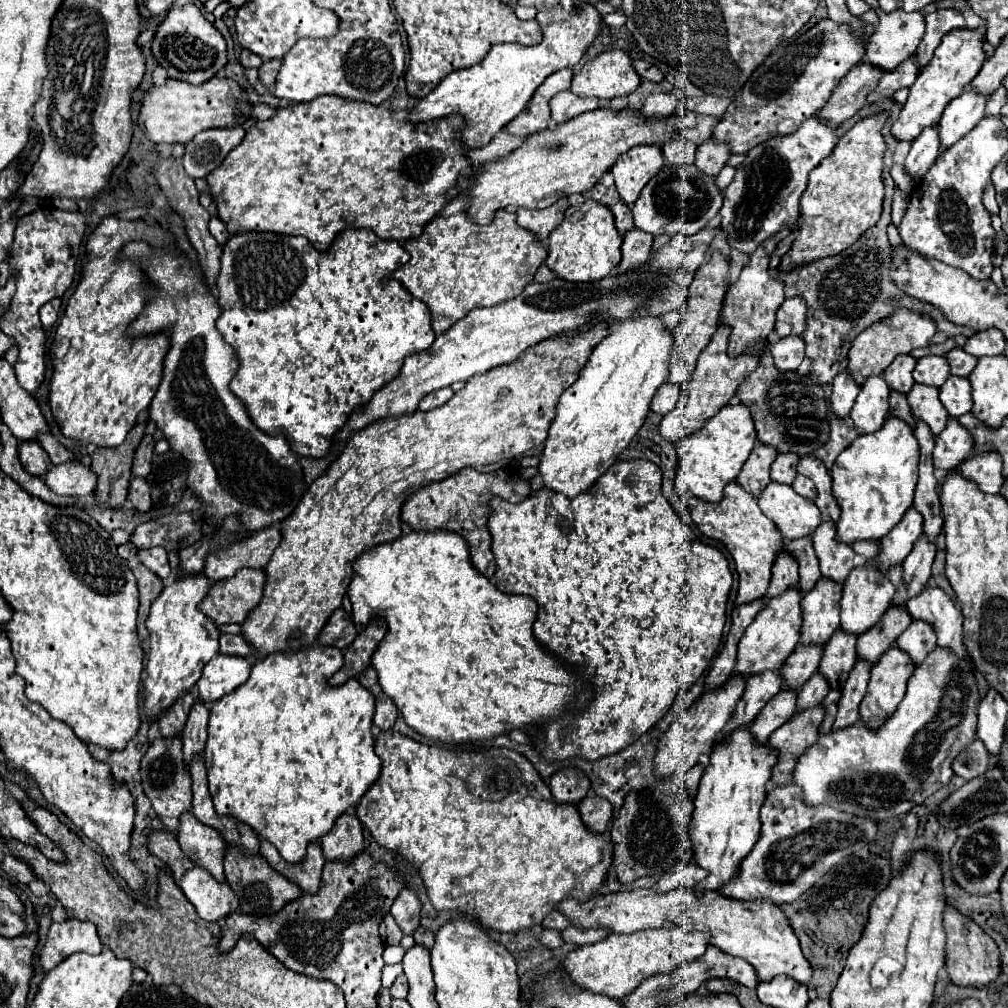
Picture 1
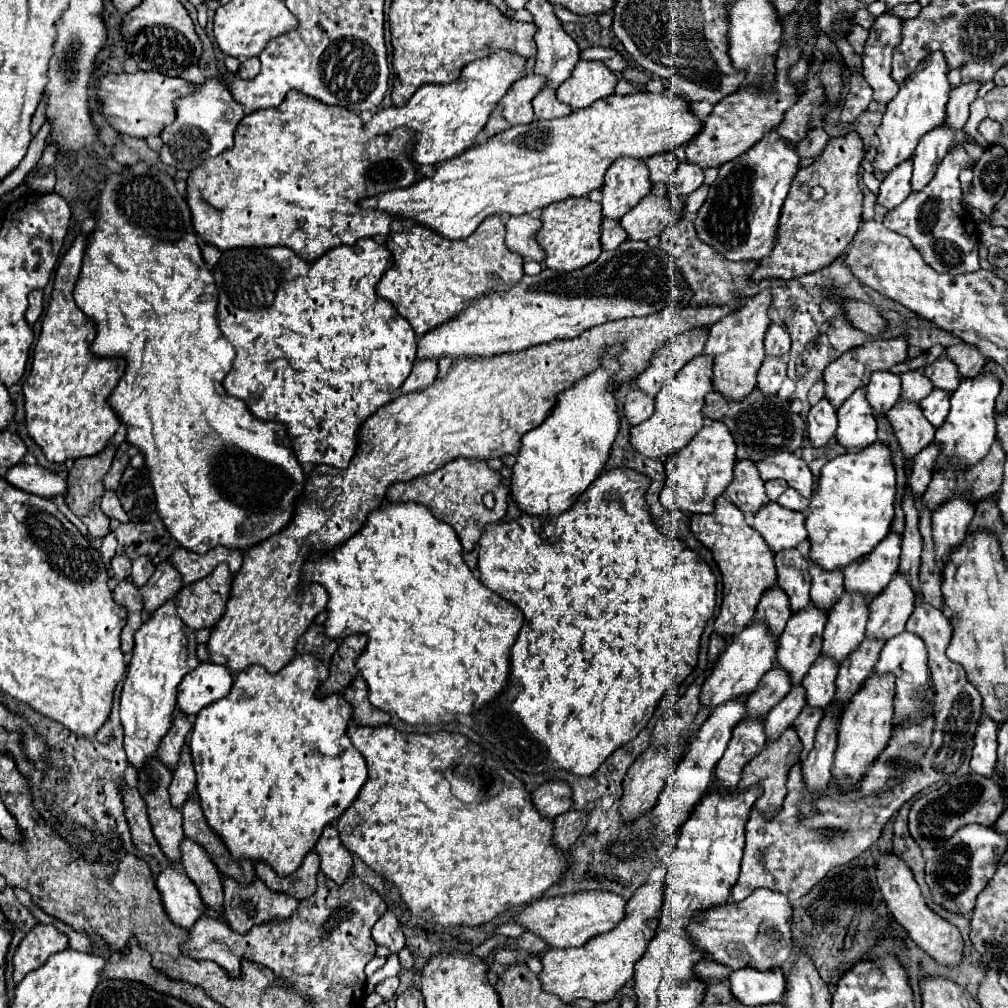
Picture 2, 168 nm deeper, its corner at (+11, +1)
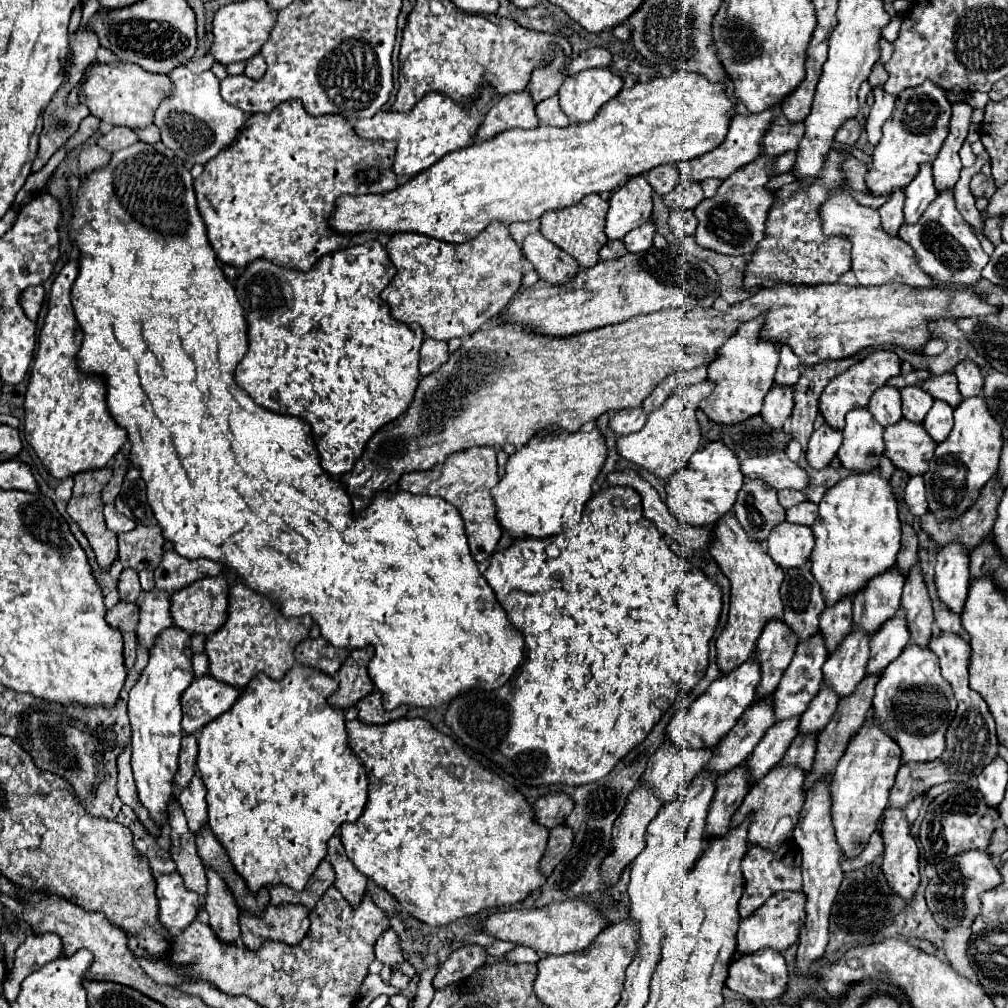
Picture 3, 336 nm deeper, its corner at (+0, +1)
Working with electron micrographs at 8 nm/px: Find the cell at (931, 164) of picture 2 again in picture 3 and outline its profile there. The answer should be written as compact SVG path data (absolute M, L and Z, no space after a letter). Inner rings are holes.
M923 164L919 168L919 176L907 186L907 202L905 202L905 222L917 222L923 210L935 200L935 184L931 180L931 164Z

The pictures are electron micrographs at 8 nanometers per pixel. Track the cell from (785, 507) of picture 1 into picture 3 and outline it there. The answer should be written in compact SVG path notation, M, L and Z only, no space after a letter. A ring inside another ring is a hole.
M785 520L771 530L771 536L767 538L767 552L783 570L789 570L799 568L811 556L813 544L815 536L809 526Z

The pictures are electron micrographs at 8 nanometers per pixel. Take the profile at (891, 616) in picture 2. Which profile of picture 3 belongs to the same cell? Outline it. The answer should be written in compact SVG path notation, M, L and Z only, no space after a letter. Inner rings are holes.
M903 610L895 614L895 618L887 620L875 636L871 636L871 658L867 664L869 674L879 674L885 670L889 662L893 662L909 642L907 620L903 620Z

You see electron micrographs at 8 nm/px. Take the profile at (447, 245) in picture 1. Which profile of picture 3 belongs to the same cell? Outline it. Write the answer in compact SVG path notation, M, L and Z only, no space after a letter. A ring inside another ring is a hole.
M491 222L477 238L465 244L439 242L415 232L399 232L391 236L385 248L397 274L381 292L381 298L389 304L395 320L405 324L417 322L427 338L451 340L477 332L521 288L523 252L503 222Z

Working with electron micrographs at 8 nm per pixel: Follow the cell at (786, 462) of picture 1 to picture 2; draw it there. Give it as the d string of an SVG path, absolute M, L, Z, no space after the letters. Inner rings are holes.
M772 480L772 482L766 484L766 494L768 494L770 500L776 502L786 488L788 488L788 484L784 484L784 480Z

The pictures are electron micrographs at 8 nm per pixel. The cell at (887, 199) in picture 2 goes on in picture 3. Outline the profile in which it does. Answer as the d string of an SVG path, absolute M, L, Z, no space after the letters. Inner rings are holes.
M899 188L879 208L883 230L889 232L891 236L895 236L897 230L901 228L901 224L903 224L903 200L905 200L905 188Z

